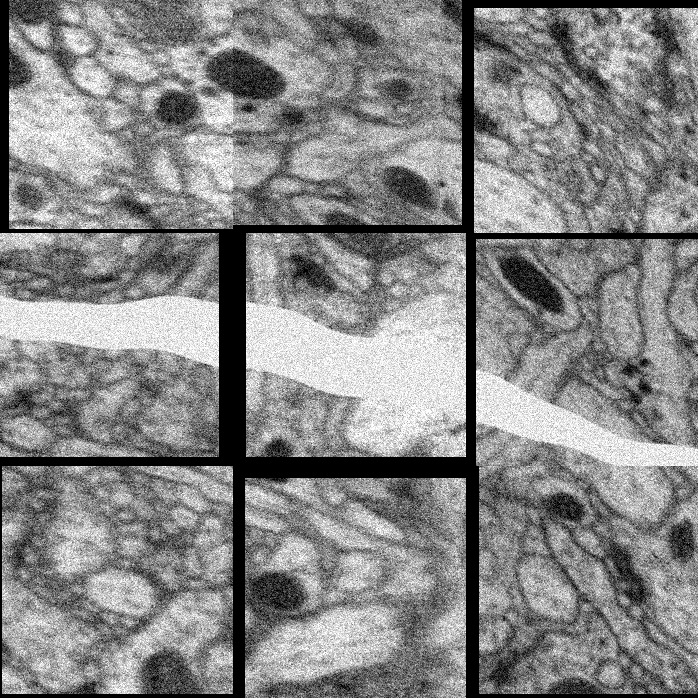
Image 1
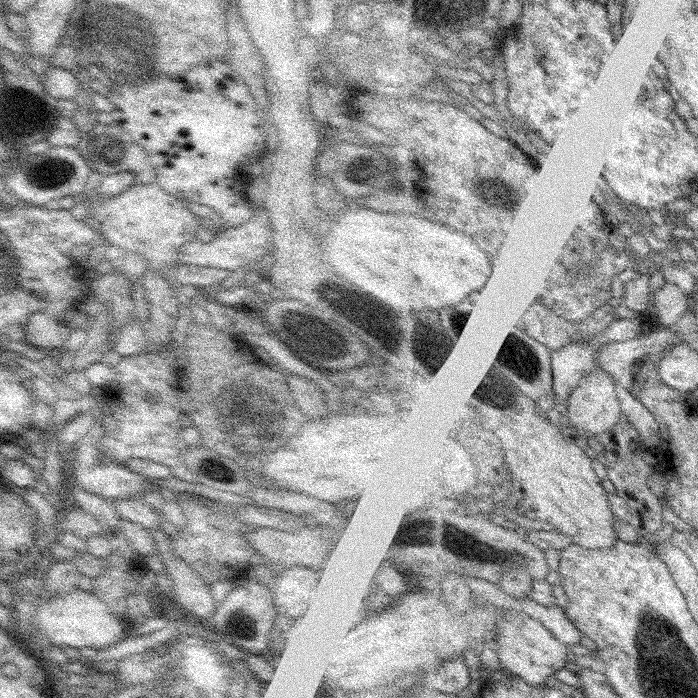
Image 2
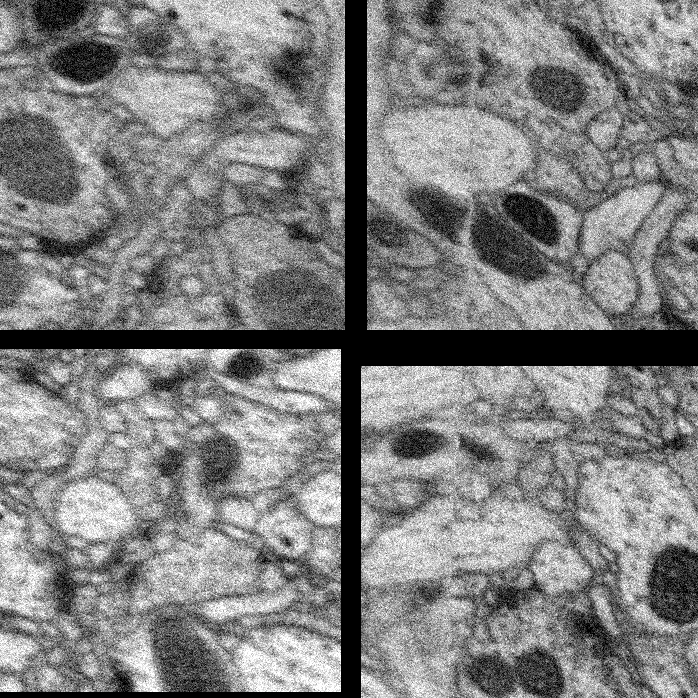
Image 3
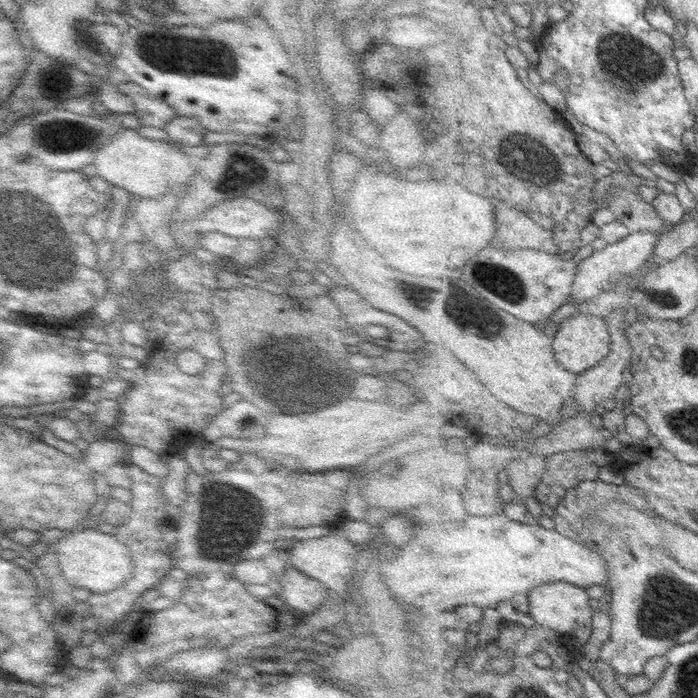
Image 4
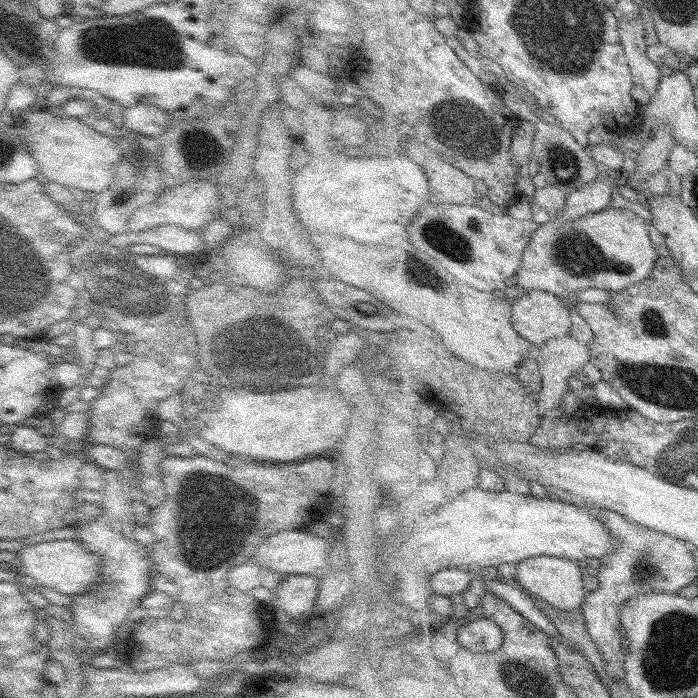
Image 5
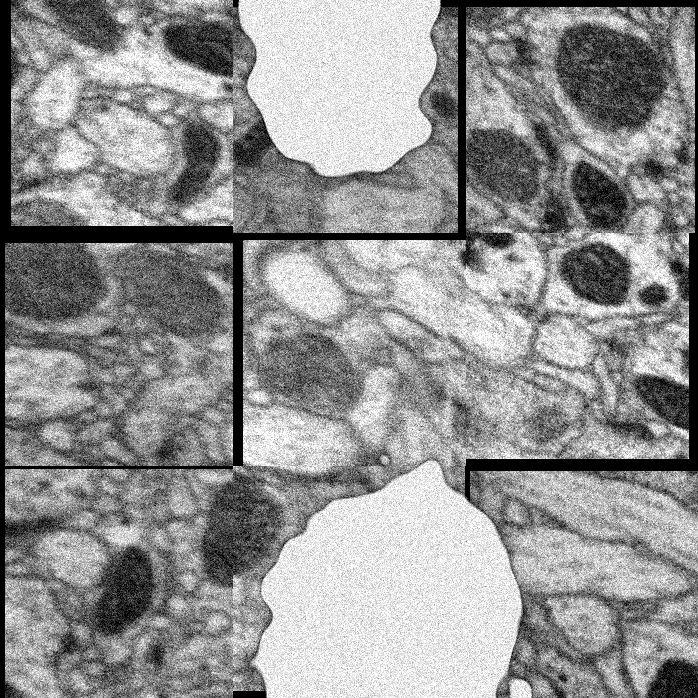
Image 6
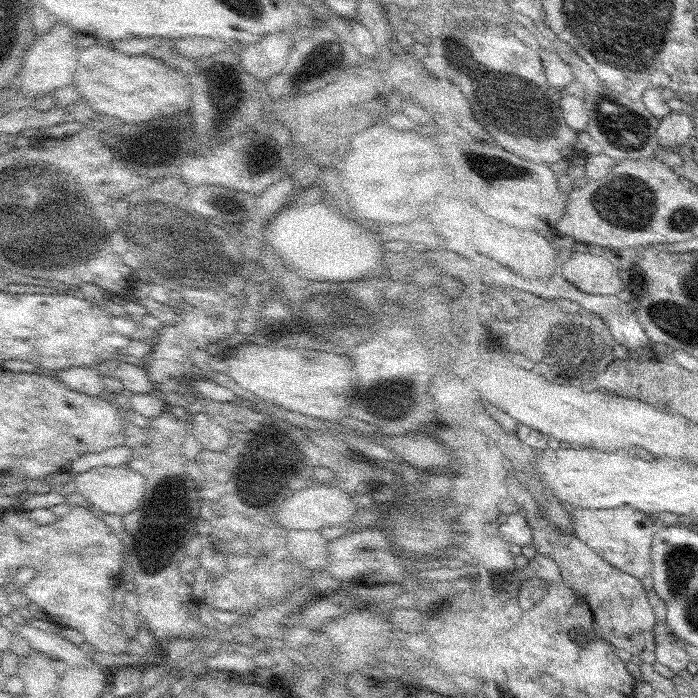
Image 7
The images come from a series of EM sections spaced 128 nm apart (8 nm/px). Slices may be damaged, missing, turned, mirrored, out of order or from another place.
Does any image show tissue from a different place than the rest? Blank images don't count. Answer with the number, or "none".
none

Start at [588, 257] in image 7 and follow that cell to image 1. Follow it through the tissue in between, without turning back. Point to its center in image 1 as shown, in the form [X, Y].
[622, 331]

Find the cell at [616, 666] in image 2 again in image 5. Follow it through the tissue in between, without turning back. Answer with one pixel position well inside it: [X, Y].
[648, 561]

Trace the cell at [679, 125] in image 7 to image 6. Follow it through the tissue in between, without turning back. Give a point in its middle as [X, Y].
[648, 220]

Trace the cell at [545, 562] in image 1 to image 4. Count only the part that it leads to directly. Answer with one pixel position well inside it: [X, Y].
[562, 606]

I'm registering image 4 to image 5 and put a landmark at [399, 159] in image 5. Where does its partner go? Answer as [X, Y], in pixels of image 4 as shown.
[455, 192]

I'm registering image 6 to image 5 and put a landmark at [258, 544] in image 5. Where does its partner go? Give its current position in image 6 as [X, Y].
[274, 550]

